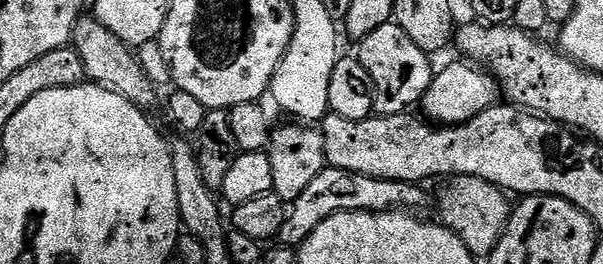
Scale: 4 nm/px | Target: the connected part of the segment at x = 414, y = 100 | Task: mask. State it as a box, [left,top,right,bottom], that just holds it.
[358,23,434,116]

